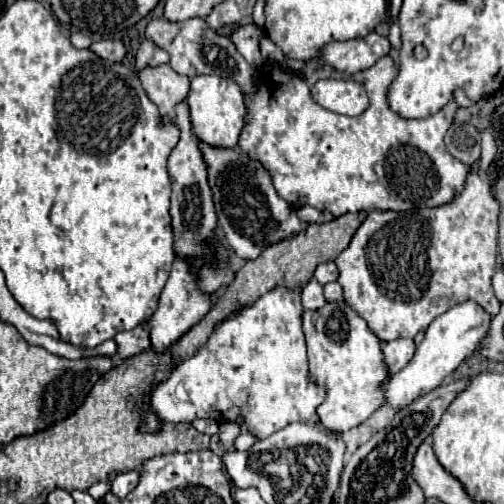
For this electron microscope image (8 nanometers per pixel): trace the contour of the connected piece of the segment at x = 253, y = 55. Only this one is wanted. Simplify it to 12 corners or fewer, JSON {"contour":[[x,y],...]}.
{"contour":[[254,24],[240,26],[232,44],[252,66],[264,62],[258,50],[262,30]]}

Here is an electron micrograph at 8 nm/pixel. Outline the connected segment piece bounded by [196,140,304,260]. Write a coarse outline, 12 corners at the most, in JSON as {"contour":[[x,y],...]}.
{"contour":[[196,142],[224,244],[244,260],[302,230],[262,162]]}

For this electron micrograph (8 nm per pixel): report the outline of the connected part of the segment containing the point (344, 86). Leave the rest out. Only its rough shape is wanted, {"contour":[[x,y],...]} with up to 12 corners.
{"contour":[[318,80],[312,100],[332,112],[358,116],[368,94],[353,80]]}

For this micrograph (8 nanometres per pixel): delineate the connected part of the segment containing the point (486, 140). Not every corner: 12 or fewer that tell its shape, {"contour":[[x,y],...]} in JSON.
{"contour":[[482,132],[482,172],[488,172],[494,156],[496,142],[492,134]]}

